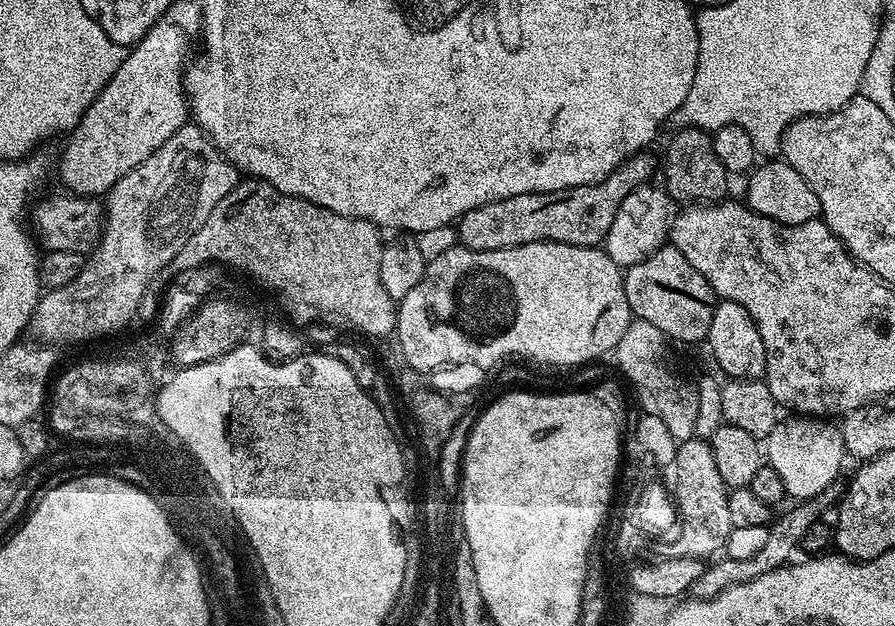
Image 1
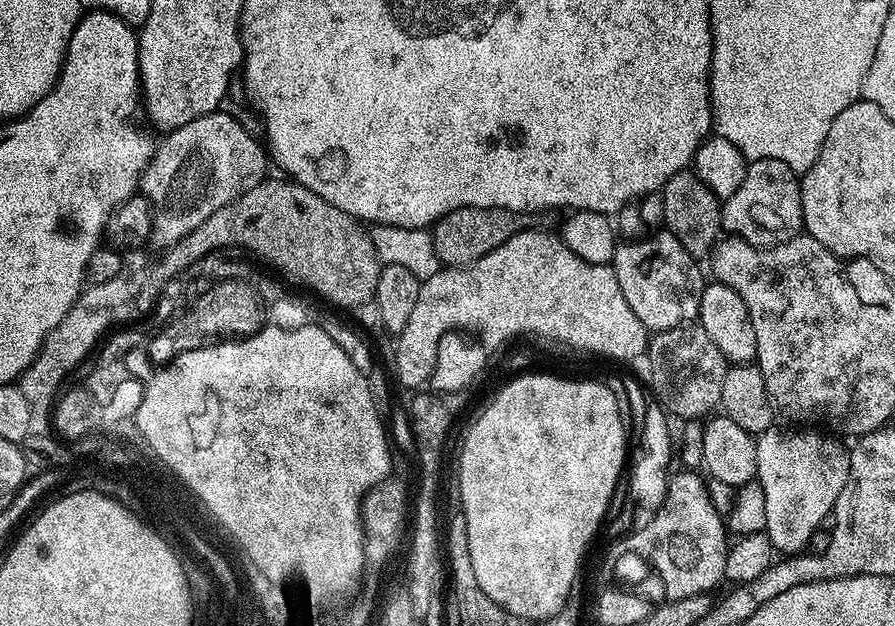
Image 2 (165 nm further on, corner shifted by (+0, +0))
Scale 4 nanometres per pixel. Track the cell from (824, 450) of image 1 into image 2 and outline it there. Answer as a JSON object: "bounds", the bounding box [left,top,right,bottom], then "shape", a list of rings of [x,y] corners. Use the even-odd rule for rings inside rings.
{"bounds":[755,426,849,554],"shape":[[[773,426],[759,433],[756,441],[755,483],[762,486],[766,498],[766,531],[775,551],[800,554],[832,512],[836,499],[849,487],[848,457],[832,440],[803,436],[800,432],[783,432]]]}

